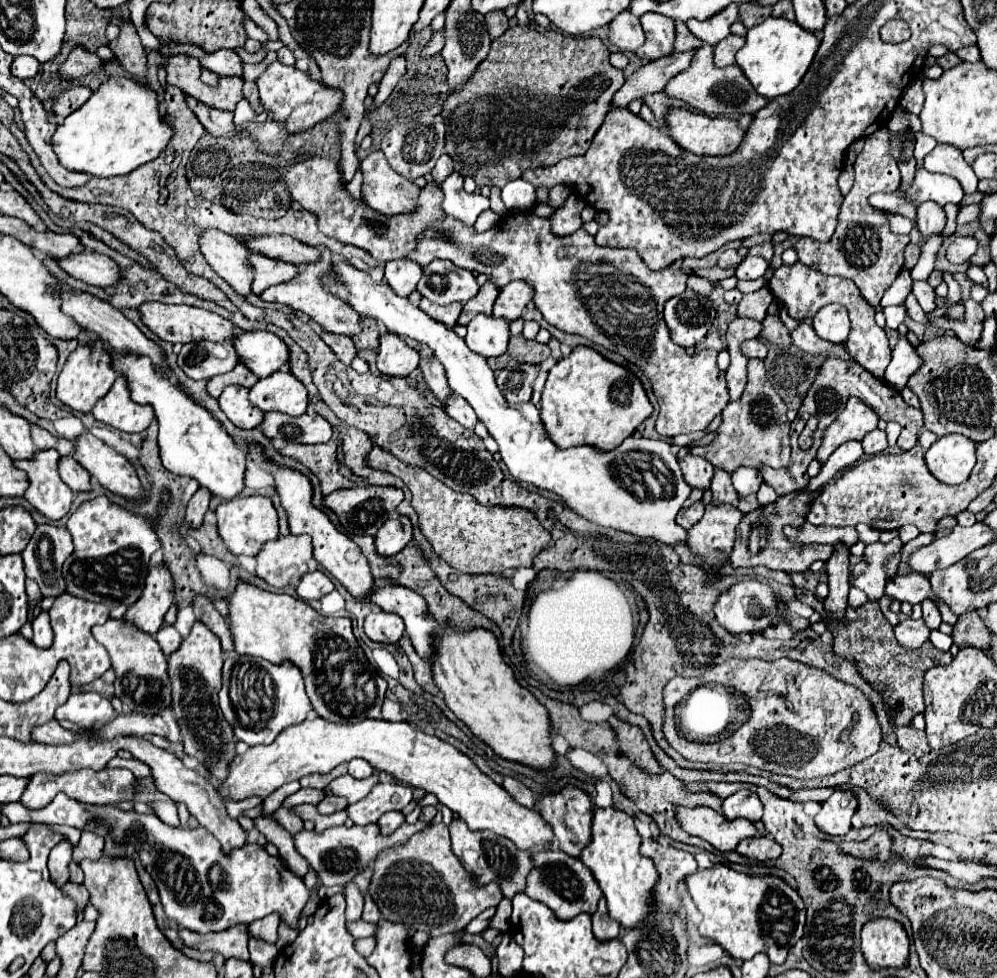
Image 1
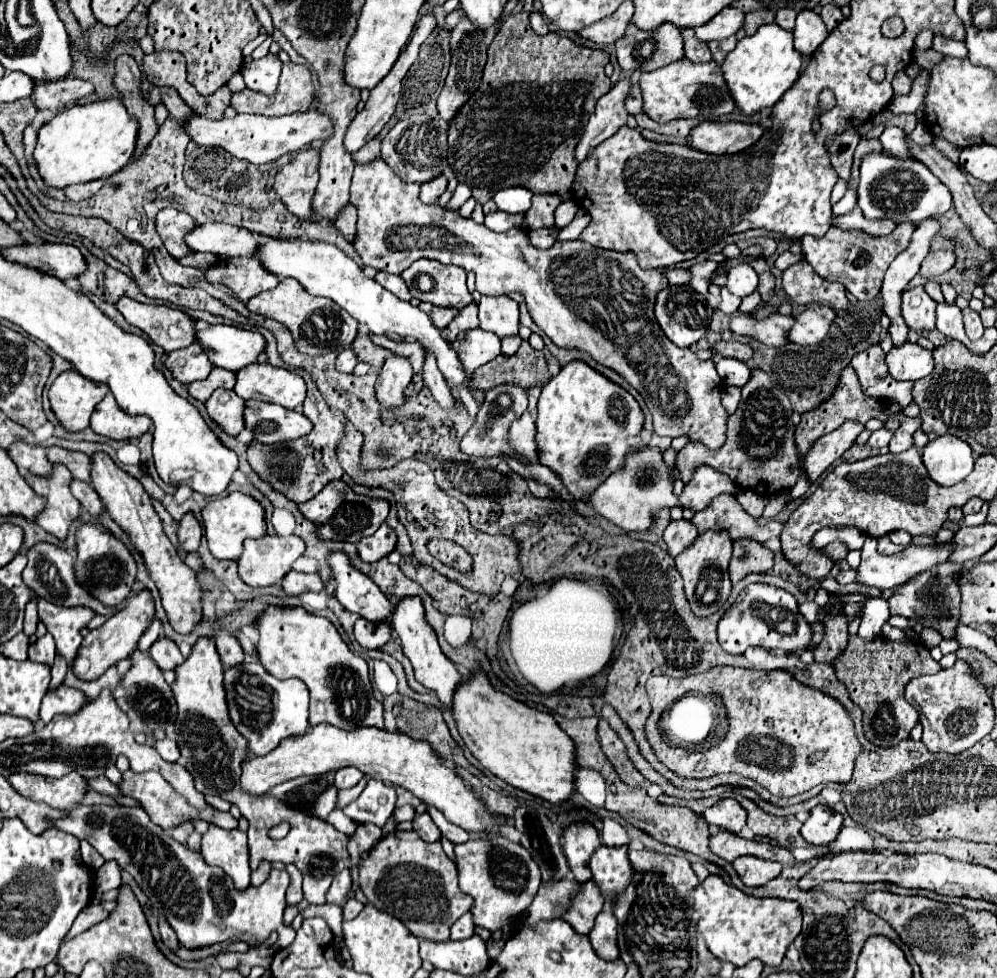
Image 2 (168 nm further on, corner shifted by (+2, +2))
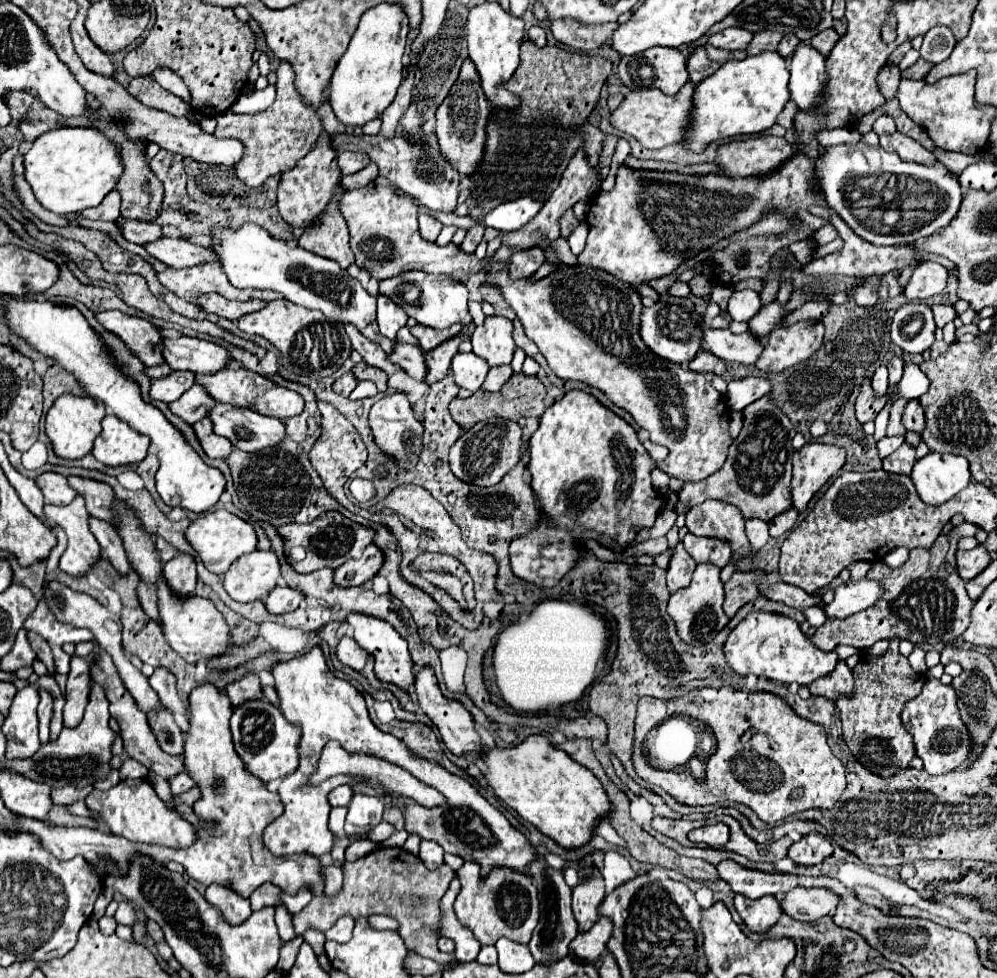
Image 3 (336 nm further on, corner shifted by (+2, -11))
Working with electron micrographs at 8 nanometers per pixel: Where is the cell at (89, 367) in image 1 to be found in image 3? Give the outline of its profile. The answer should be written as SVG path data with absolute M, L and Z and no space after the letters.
M63 393L61 397L55 399L45 417L45 433L51 439L53 449L59 457L79 459L91 451L93 441L101 431L103 417L105 417L105 403L99 403L97 399L91 397L77 397L71 393Z

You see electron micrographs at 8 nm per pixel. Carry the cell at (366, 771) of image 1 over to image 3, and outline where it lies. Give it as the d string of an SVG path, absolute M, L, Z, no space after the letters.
M339 785L329 793L329 803L331 803L331 807L345 807L345 805L349 805L351 797L353 797L353 787Z

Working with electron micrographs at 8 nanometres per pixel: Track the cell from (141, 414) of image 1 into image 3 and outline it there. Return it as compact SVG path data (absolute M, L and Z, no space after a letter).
M105 415L101 425L103 431L95 439L91 451L97 461L115 467L115 465L139 463L145 459L151 443L145 435L131 431L131 427L127 427L127 423L123 423L115 415Z

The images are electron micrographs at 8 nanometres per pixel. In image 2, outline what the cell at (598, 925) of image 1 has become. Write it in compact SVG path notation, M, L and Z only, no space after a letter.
M601 912L595 920L595 928L589 934L589 942L593 950L603 960L617 960L619 948L617 948L617 920L611 912Z

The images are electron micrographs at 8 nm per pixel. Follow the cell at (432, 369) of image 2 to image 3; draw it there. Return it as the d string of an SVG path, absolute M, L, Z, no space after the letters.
M395 345L395 351L389 355L389 359L393 363L397 363L399 367L403 367L403 371L417 379L417 381L425 381L427 377L427 365L425 365L425 353L417 347L417 345Z

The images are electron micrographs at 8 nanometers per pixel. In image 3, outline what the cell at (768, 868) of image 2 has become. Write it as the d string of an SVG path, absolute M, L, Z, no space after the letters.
M735 895L735 909L751 931L767 931L773 923L777 923L781 915L779 901L773 895L765 895L761 899L747 899L743 895Z

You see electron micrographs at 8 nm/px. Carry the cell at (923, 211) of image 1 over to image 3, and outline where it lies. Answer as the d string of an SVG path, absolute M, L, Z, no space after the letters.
M893 357L891 361L889 361L889 365L887 365L887 369L889 369L889 389L887 389L887 395L891 397L891 387L895 387L895 383L901 379L901 375L903 375L903 359L901 357Z

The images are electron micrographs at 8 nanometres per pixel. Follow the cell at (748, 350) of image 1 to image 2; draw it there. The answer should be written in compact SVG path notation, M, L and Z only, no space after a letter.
M717 342L713 346L713 350L723 356L723 358L737 358L737 360L743 360L743 362L749 362L749 358L753 356L753 350L751 346L747 344L741 344L741 342Z

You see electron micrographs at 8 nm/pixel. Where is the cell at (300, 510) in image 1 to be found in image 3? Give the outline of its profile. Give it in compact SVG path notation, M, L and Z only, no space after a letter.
M349 613L347 615L347 623L353 627L353 637L355 641L367 649L371 653L371 657L375 659L375 675L381 681L389 681L389 683L397 683L403 689L409 689L413 679L415 679L415 671L413 671L413 661L411 655L407 651L407 643L403 641L403 637L391 627L391 623L387 623L385 619L377 619L365 613Z

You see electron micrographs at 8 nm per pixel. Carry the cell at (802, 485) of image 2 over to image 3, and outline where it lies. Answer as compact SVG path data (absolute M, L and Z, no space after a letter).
M793 507L785 509L783 513L779 513L779 515L769 523L769 533L771 533L773 537L781 537L781 535L787 533L789 529L793 529L797 517L799 517L799 513L797 513Z

